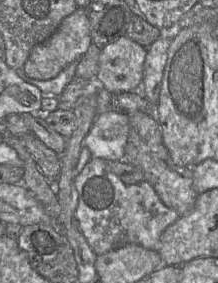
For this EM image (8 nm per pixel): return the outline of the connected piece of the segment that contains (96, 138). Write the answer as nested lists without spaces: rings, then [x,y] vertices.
[[[108,110],[97,115],[84,139],[84,146],[92,157],[107,162],[124,160],[129,130],[127,114]]]

